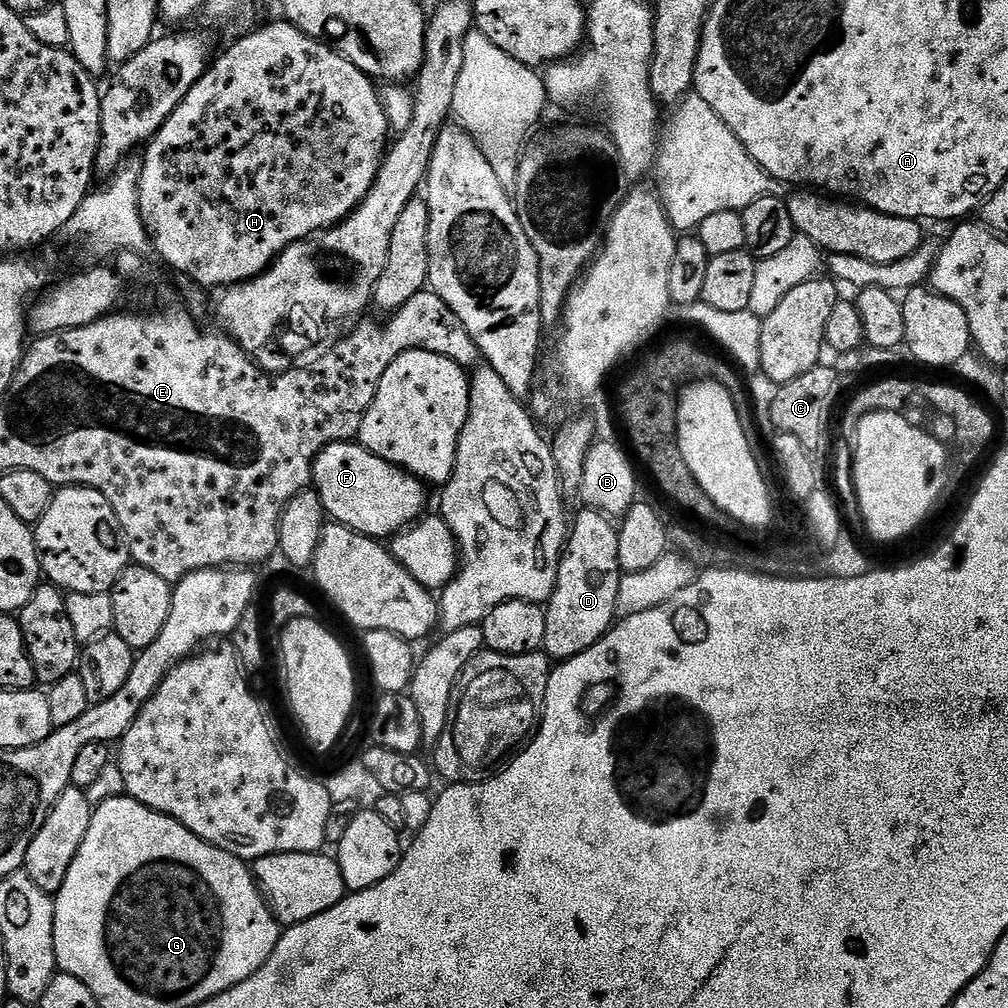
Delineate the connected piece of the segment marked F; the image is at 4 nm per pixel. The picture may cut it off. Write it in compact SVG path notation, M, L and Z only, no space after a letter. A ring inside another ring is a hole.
M345 442L342 444L328 444L319 454L312 467L314 477L314 490L322 498L325 513L335 523L344 524L364 536L373 538L391 538L398 532L416 523L425 515L424 503L428 496L424 482L411 472L378 458L370 450L366 450L358 442Z

